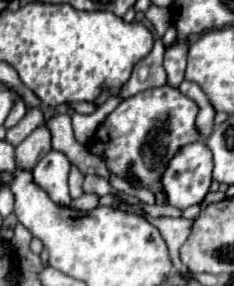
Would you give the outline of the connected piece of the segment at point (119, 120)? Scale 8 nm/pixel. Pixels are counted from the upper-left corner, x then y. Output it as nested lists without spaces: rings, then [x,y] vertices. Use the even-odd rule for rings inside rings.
[[[160,86],[144,90],[128,100],[122,100],[104,118],[104,122],[98,124],[88,148],[106,162],[106,168],[112,174],[138,182],[156,196],[156,204],[166,204],[166,192],[160,180],[168,162],[182,146],[200,142],[204,138],[196,126],[198,110],[198,104],[184,96],[178,88]]]

